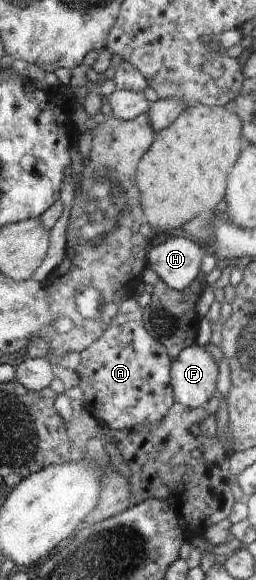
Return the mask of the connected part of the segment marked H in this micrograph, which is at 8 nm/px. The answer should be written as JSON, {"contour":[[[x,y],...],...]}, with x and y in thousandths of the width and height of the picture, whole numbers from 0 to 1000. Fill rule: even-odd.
{"contour":[[[707,403],[652,405],[637,417],[582,431],[574,460],[605,467],[648,493],[707,503],[785,469],[789,450],[809,438],[785,422]]]}

